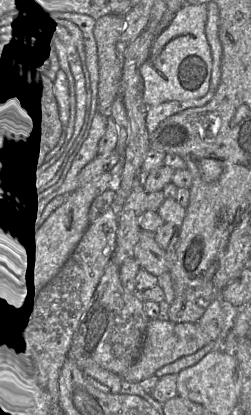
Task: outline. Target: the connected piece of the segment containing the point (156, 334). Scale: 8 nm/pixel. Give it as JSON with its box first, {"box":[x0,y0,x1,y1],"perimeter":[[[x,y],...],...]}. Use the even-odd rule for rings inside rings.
{"box":[123,319,213,382],"perimeter":[[[150,319],[145,331],[141,354],[138,360],[123,375],[129,382],[141,382],[155,375],[163,366],[173,363],[181,357],[195,353],[213,341],[210,334],[197,322],[174,323],[164,319]]]}

